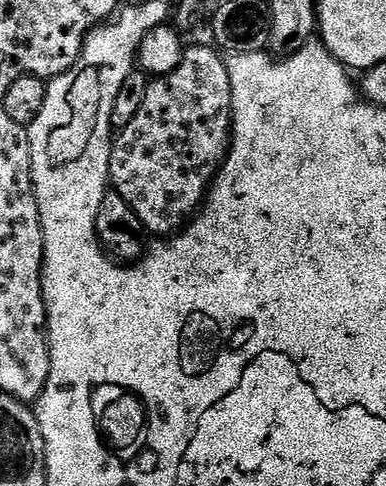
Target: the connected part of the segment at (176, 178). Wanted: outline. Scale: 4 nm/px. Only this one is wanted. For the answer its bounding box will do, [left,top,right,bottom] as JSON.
[110,45,234,236]

